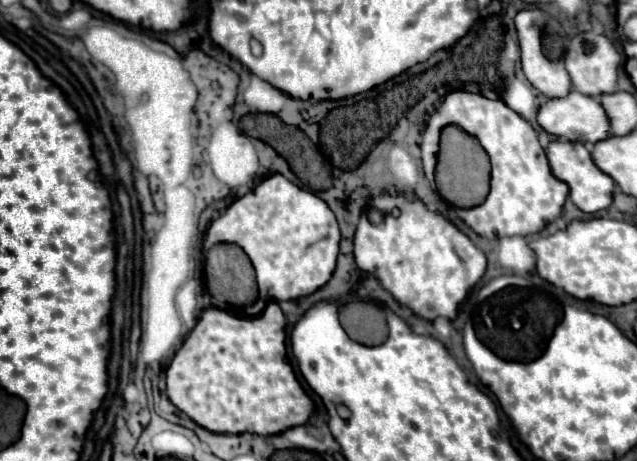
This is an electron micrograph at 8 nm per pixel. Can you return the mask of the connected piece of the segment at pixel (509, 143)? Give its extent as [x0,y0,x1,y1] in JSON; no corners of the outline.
[421,90,569,240]

